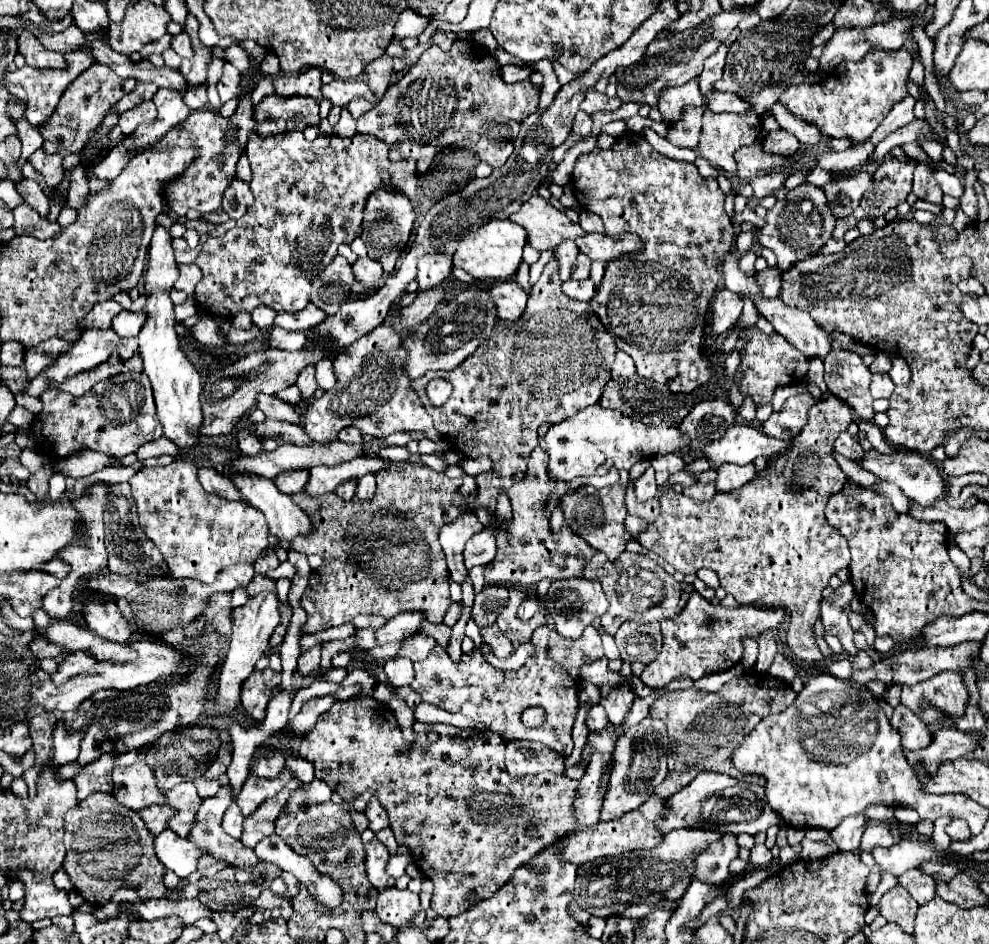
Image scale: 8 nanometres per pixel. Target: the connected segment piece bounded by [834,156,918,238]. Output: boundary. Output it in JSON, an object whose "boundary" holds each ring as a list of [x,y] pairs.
{"boundary":[[[896,156],[886,158],[872,174],[874,190],[866,198],[862,198],[860,206],[848,218],[838,220],[834,238],[842,238],[846,230],[850,230],[858,224],[858,220],[878,218],[882,214],[886,214],[890,208],[904,202],[912,190],[910,180],[912,180],[912,172],[916,166],[918,166],[918,160],[914,160],[910,156],[906,156],[906,160],[896,158]]]}

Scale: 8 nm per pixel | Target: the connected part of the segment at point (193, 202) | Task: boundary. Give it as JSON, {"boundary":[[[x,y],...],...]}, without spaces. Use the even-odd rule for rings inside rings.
{"boundary":[[[252,90],[244,92],[238,100],[238,108],[234,112],[232,118],[222,122],[222,116],[218,112],[206,112],[206,108],[202,110],[194,110],[182,124],[178,124],[178,128],[172,128],[162,140],[158,140],[154,144],[154,148],[170,148],[170,146],[198,146],[198,158],[194,160],[194,164],[190,164],[186,168],[186,172],[176,178],[172,184],[166,186],[166,196],[168,196],[168,208],[174,208],[174,212],[178,216],[186,216],[188,210],[198,210],[198,212],[212,212],[220,206],[222,194],[228,188],[228,184],[234,178],[234,168],[236,162],[242,156],[242,146],[246,144],[250,132],[252,132]],[[228,128],[238,128],[238,144],[232,144],[224,138],[224,132]]]}

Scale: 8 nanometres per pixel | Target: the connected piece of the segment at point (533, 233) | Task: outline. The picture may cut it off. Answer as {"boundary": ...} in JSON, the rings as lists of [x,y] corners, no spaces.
{"boundary":[[[538,194],[524,202],[520,210],[510,216],[510,220],[526,230],[528,244],[536,250],[556,248],[566,238],[574,240],[578,236],[584,236],[584,230],[578,224],[574,224],[564,212],[556,210]]]}

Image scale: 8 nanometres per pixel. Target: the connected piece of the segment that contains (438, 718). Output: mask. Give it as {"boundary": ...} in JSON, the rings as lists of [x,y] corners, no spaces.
{"boundary":[[[420,702],[414,710],[416,714],[416,720],[418,722],[426,722],[426,724],[436,724],[436,722],[442,722],[442,724],[452,724],[452,714],[438,708],[438,706],[432,706],[432,704],[426,704],[426,702]]]}

